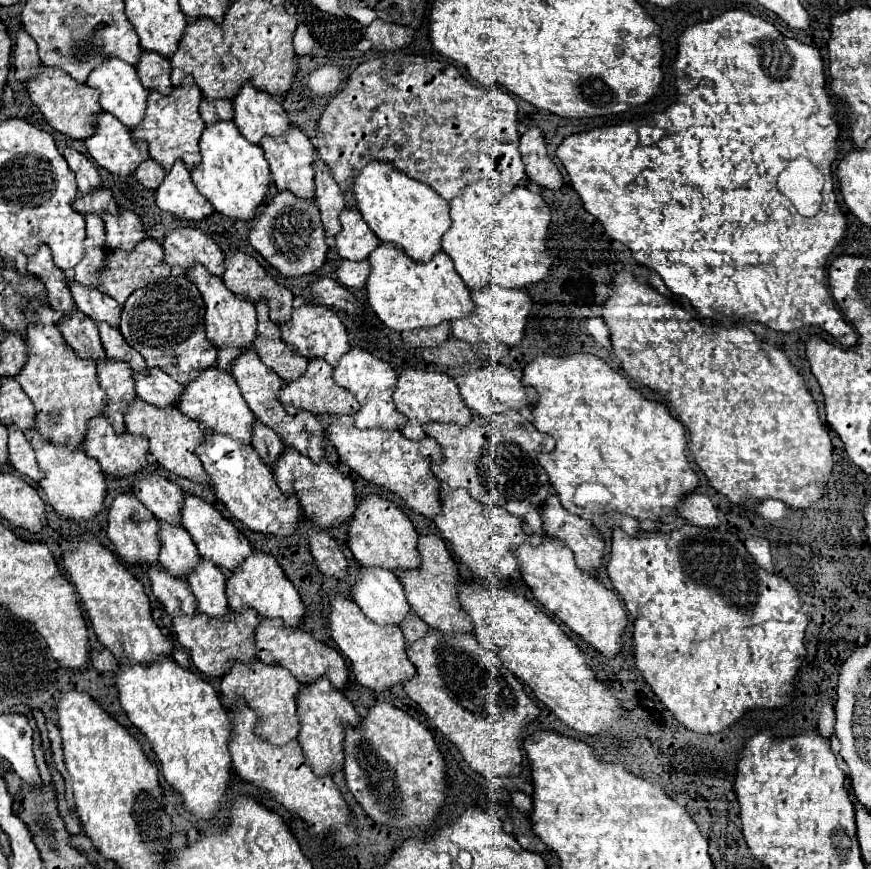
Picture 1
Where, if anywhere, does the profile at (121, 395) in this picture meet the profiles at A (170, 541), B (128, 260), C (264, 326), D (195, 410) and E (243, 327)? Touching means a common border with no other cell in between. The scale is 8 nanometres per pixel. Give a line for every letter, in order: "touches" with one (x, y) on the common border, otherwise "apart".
A: apart
B: apart
C: apart
D: apart
E: apart

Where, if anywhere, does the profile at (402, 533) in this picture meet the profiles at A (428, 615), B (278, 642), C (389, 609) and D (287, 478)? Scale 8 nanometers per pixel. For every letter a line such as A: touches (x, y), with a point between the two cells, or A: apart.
A: touches (418, 556)
B: apart
C: touches (378, 567)
D: touches (354, 510)

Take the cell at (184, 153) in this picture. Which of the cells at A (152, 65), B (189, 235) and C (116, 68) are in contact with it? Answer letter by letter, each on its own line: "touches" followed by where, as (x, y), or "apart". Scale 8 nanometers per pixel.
A: touches (162, 91)
B: apart
C: touches (144, 111)

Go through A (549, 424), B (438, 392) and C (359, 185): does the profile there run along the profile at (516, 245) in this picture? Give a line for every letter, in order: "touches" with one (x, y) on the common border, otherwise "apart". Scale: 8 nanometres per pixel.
A: apart
B: apart
C: touches (448, 227)

